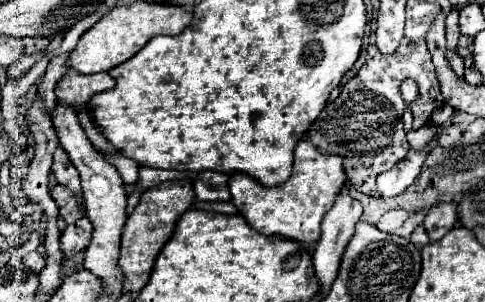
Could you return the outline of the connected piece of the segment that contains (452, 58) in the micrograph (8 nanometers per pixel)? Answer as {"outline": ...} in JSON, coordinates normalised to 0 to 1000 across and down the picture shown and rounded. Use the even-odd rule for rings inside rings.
{"outline":[[[920,175],[920,195],[926,202],[932,228],[948,255],[957,258],[957,192],[942,175]]]}

